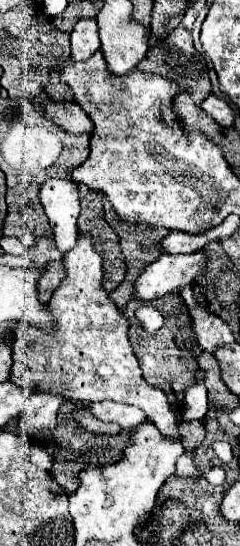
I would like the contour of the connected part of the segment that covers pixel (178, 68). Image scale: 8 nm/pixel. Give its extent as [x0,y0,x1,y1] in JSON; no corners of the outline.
[136,27,212,105]

